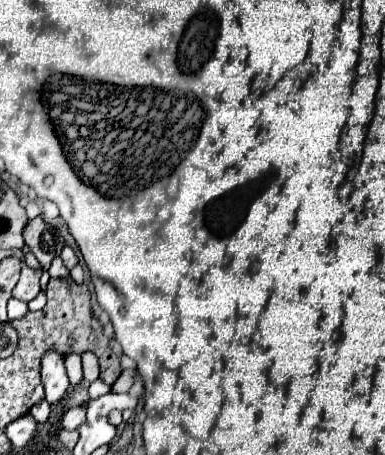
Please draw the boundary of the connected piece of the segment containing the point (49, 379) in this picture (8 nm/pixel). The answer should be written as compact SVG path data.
M52 350L46 352L46 356L42 360L42 382L46 388L48 404L62 400L62 396L66 394L66 390L70 386L66 368L64 368L64 358Z

